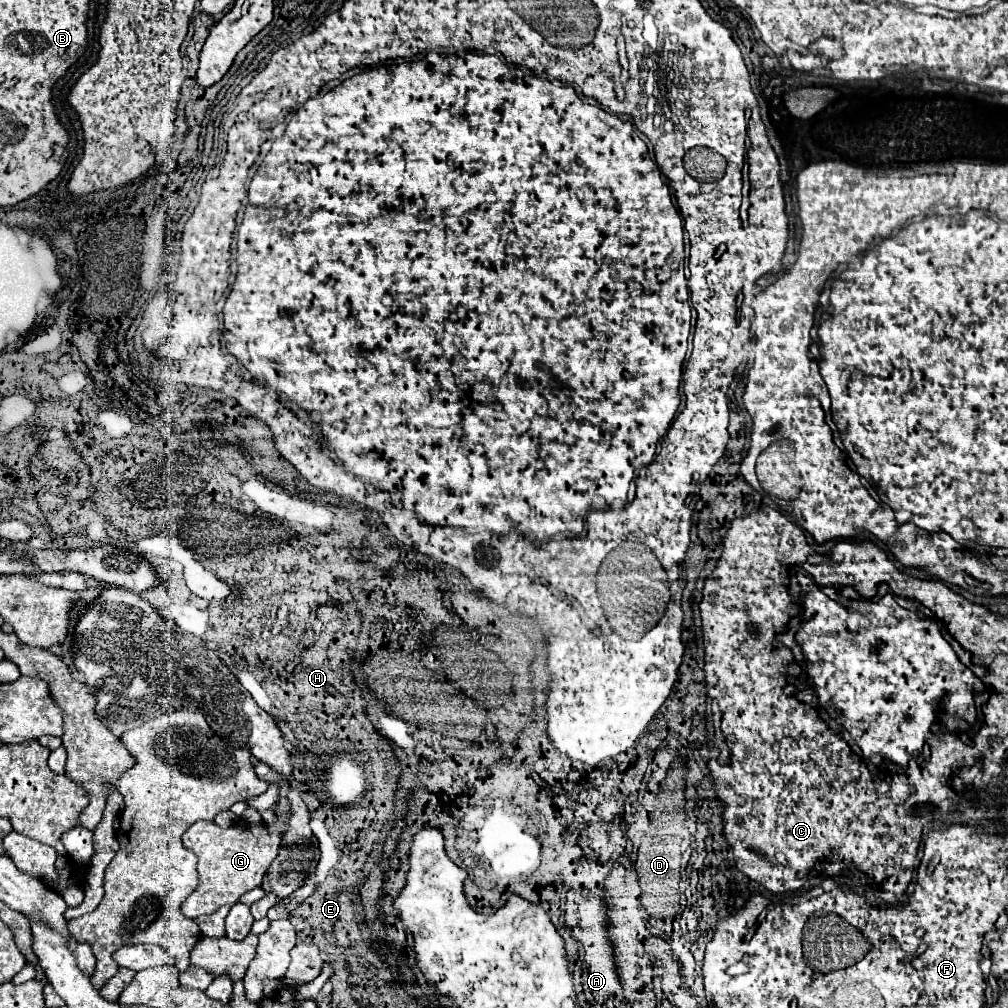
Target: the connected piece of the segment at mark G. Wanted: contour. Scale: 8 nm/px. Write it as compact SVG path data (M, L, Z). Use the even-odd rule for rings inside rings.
M282 817L276 825L238 823L228 829L222 829L212 821L194 823L182 841L198 857L200 883L182 903L182 913L190 919L198 919L202 915L214 913L222 905L234 905L246 891L260 887L270 863L278 855L280 837L286 831L284 823L286 821Z

